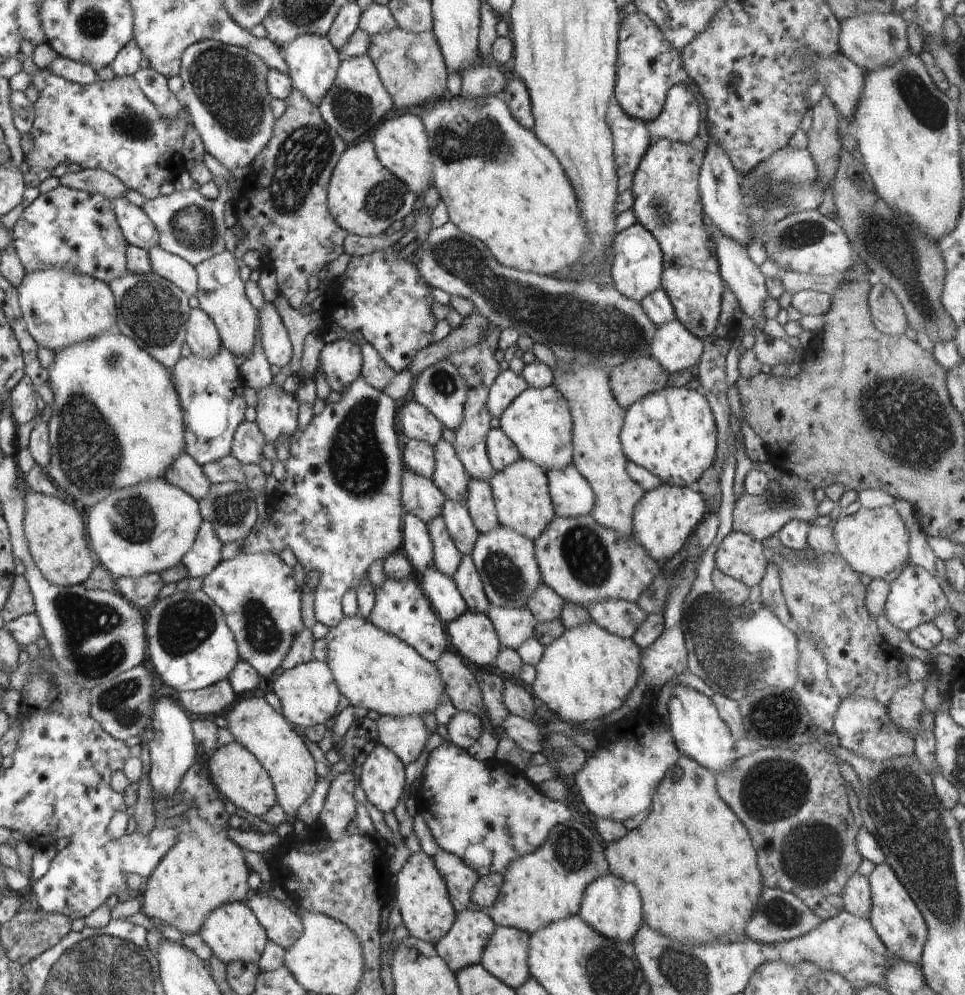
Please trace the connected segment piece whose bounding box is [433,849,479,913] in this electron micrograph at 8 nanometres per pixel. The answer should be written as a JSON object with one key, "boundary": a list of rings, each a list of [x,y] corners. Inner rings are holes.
{"boundary":[[[442,849],[434,854],[433,860],[446,882],[448,896],[455,912],[468,909],[472,898],[472,888],[478,882],[477,872],[455,854]]]}

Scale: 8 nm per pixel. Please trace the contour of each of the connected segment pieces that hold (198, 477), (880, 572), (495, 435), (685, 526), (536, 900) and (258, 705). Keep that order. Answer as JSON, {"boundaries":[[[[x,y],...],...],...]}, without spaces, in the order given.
{"boundaries":[[[[186,451],[178,456],[178,460],[174,460],[174,464],[166,470],[164,477],[172,486],[178,486],[180,490],[184,490],[188,496],[192,496],[198,502],[208,496],[211,482],[204,474],[202,467],[194,462]]],[[[861,507],[856,513],[844,516],[844,518],[837,518],[836,521],[830,525],[832,529],[832,536],[836,540],[838,555],[841,556],[852,570],[858,574],[867,574],[870,579],[884,578],[890,572],[899,572],[905,562],[909,562],[910,558],[910,536],[908,530],[901,517],[894,508],[867,509]]],[[[491,428],[486,437],[487,453],[495,471],[504,470],[520,460],[520,452],[502,429]]],[[[660,483],[655,489],[645,492],[642,500],[636,504],[632,512],[632,537],[658,564],[666,563],[686,544],[694,527],[708,510],[705,498],[689,486]]],[[[572,818],[554,826],[540,848],[518,858],[506,868],[498,898],[484,911],[498,926],[514,927],[530,935],[536,934],[540,928],[550,926],[552,922],[578,915],[586,886],[608,873],[605,849],[594,832]]],[[[262,696],[240,698],[226,714],[228,730],[234,735],[235,742],[258,759],[272,780],[277,803],[286,812],[287,822],[294,823],[298,808],[310,798],[319,778],[314,758],[305,744],[306,739],[298,735],[294,726],[283,715],[278,714]]]]}

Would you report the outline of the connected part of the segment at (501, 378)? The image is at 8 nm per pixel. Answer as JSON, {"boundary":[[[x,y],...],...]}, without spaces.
{"boundary":[[[508,369],[500,371],[496,380],[490,386],[487,396],[488,410],[493,418],[500,418],[502,412],[512,404],[512,401],[528,388],[524,377]]]}

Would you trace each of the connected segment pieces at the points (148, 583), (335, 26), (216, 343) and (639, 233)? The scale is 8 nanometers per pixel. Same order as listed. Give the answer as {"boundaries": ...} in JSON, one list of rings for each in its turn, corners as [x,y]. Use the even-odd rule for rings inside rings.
{"boundaries":[[[[152,573],[138,578],[115,578],[116,592],[137,608],[146,608],[156,601],[165,584],[159,574]]],[[[356,1],[342,6],[334,18],[334,22],[326,35],[330,40],[330,44],[336,48],[338,52],[346,46],[346,42],[350,40],[350,36],[359,28],[359,18],[361,10]]],[[[199,308],[192,309],[188,319],[185,343],[194,356],[214,358],[222,346],[216,325],[210,316]]],[[[636,221],[636,224],[615,234],[612,249],[611,276],[616,290],[619,290],[622,296],[634,302],[642,302],[646,296],[662,289],[661,280],[664,272],[662,249],[658,246],[656,238],[642,224]]]]}

